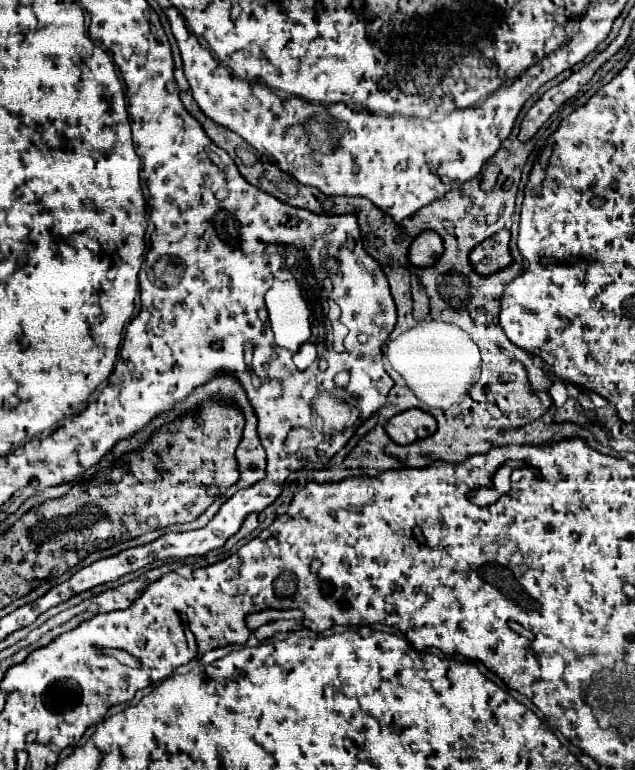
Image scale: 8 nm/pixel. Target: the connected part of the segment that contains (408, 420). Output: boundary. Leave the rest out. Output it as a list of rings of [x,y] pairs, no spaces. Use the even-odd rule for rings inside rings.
[[[412,408],[396,414],[386,422],[386,432],[396,444],[412,444],[436,432],[436,420],[432,414]]]

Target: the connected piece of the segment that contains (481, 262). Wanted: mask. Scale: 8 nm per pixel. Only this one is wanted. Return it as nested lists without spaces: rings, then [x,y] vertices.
[[[492,236],[492,238],[484,240],[482,244],[478,244],[472,250],[470,262],[472,262],[474,270],[484,276],[506,268],[508,264],[512,264],[508,240],[500,240],[500,236]]]

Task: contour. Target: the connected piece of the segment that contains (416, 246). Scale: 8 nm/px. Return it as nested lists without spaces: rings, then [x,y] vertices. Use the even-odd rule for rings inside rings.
[[[426,230],[420,236],[416,236],[414,242],[410,244],[408,260],[414,268],[428,268],[428,266],[438,262],[442,252],[444,252],[442,238],[436,232]]]

